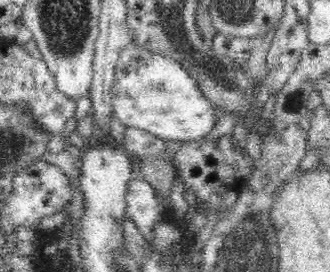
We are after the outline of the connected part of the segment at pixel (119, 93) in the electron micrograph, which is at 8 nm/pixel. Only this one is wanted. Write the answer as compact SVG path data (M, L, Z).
M129 43L119 53L111 95L114 115L122 125L179 143L210 134L221 116L178 61L134 43Z

